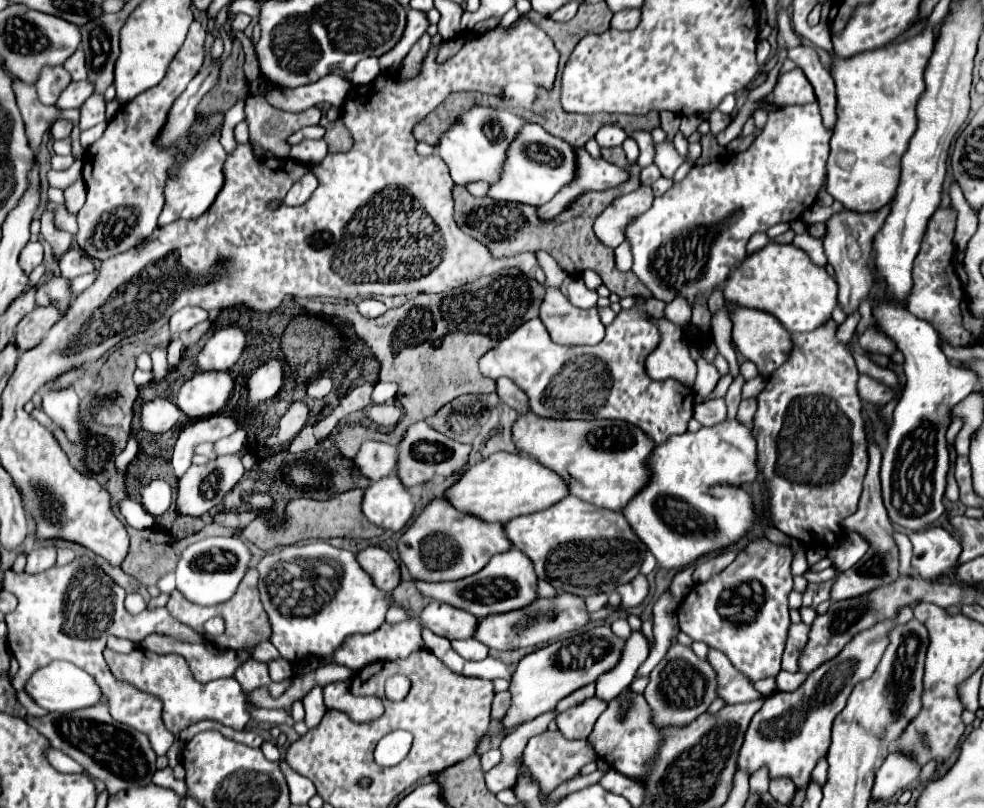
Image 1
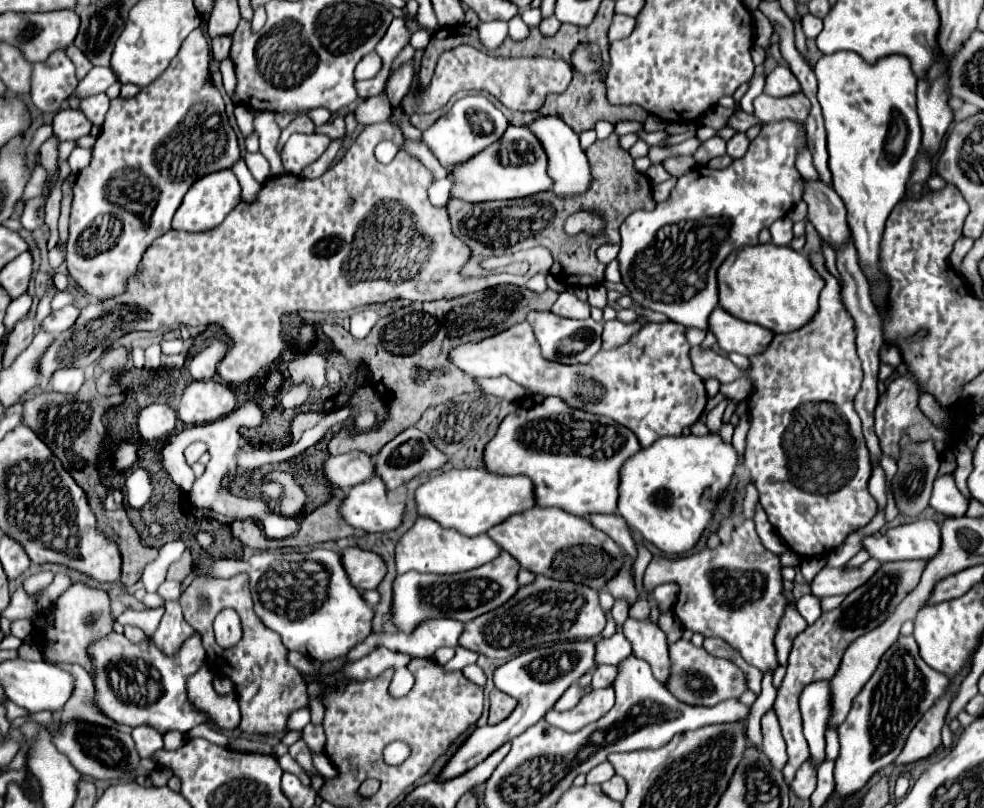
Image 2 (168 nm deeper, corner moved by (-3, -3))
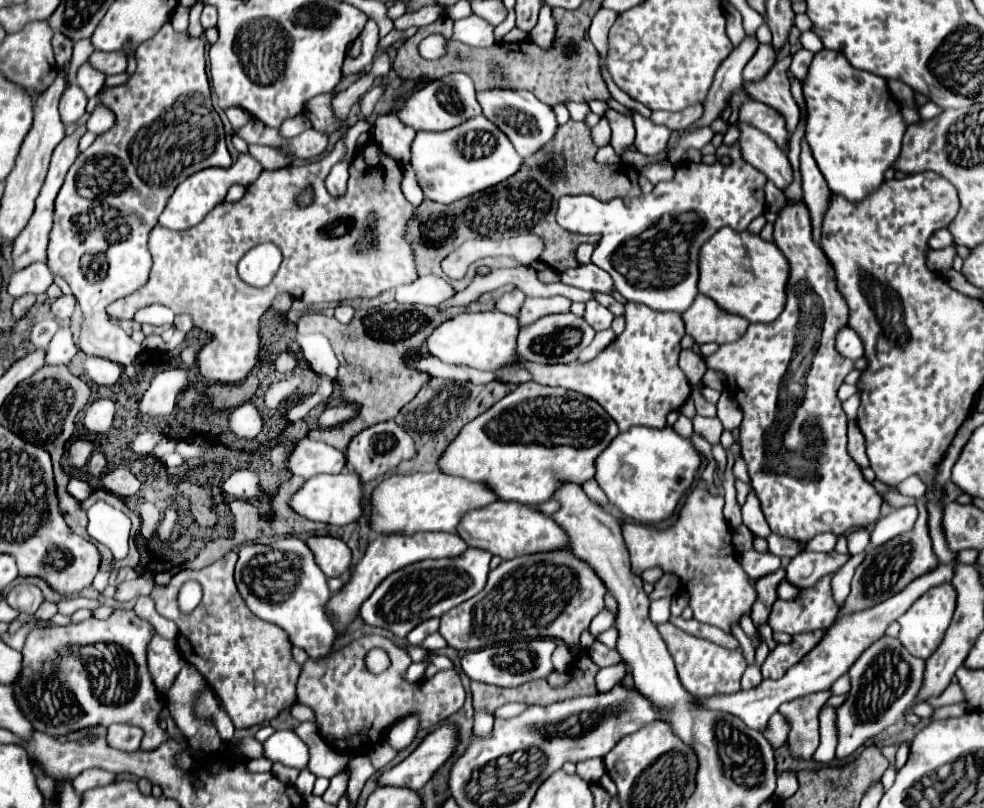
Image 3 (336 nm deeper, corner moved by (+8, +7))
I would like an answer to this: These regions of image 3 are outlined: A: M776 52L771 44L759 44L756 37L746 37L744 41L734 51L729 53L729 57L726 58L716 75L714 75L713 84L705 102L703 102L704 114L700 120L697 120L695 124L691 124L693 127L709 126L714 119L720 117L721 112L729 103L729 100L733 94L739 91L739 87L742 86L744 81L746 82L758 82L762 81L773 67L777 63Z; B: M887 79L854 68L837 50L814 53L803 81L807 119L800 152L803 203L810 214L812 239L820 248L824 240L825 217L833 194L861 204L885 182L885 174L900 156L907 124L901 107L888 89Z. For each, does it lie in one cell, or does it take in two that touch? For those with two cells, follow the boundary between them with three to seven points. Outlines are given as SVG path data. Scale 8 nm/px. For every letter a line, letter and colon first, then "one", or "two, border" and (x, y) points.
A: two, border (759, 44), (743, 67), (742, 77), (745, 80)
B: two, border (804, 135), (811, 149), (812, 157), (817, 163), (826, 184), (833, 193)

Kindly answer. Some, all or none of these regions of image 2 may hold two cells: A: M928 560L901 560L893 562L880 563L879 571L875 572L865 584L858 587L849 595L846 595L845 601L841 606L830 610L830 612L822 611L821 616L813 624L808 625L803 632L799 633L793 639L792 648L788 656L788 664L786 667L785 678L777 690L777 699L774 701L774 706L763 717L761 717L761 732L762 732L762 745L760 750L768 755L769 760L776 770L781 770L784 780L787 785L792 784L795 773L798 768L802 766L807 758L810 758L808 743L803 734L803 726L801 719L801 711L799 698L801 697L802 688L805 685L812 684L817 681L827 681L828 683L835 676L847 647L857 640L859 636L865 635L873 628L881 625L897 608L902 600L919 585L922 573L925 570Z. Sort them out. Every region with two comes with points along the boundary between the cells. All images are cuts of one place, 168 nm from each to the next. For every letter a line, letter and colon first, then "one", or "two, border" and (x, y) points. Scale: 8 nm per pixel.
A: two, border (771, 709), (777, 718), (788, 756), (782, 771)

